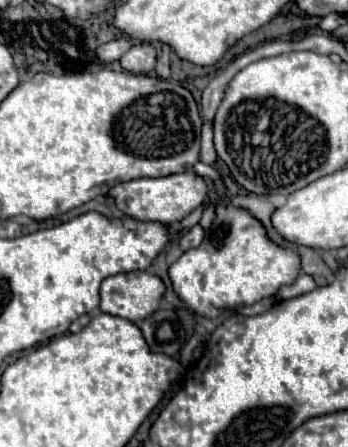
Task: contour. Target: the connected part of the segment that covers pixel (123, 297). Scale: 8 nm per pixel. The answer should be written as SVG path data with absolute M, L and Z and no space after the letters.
M121 273L107 277L101 283L99 309L103 313L127 319L131 323L139 323L157 311L163 293L163 281L151 273Z

